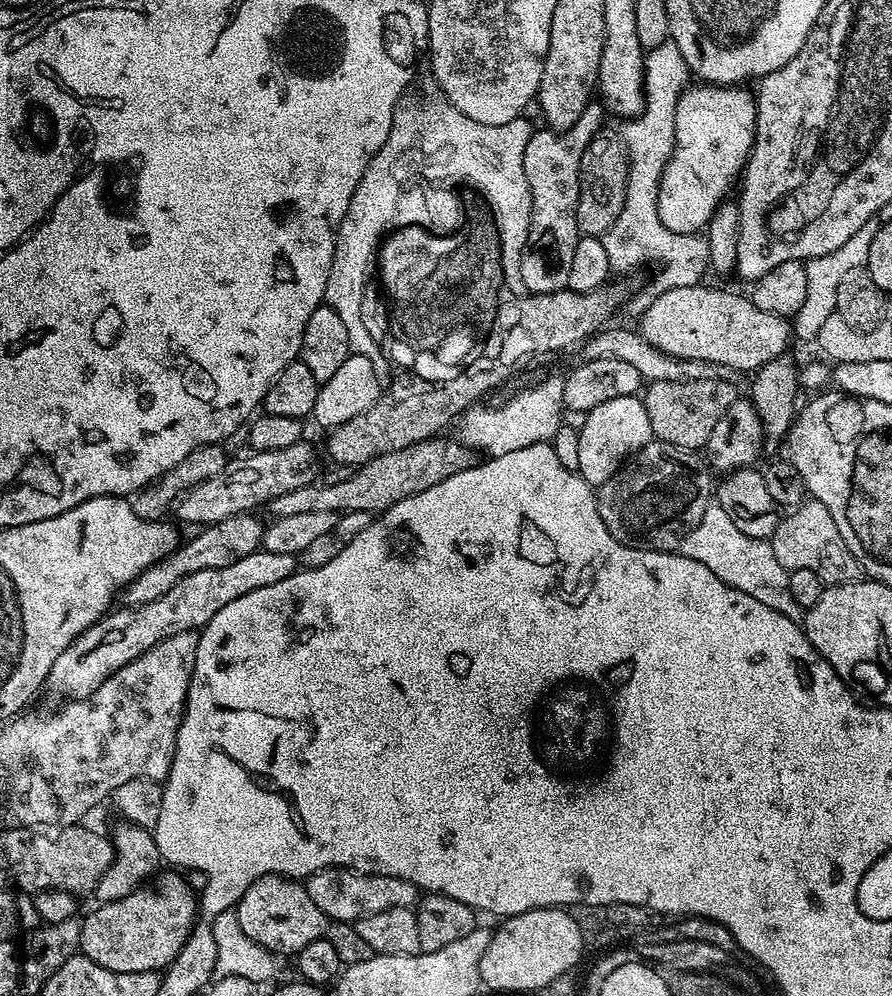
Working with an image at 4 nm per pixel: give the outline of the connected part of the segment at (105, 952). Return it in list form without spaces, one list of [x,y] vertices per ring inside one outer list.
[[[176,870],[168,871],[172,872],[155,877],[156,888],[141,886],[136,891],[126,894],[124,898],[101,903],[96,906],[100,908],[94,909],[86,918],[83,917],[80,928],[81,953],[98,962],[98,966],[122,974],[160,972],[167,969],[169,964],[173,964],[198,923],[198,892],[192,887],[187,875]]]

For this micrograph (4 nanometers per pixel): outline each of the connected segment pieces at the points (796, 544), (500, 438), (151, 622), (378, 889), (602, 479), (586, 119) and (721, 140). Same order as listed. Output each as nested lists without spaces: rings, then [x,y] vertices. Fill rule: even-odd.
[[[811,498],[805,499],[799,508],[791,509],[781,519],[771,538],[774,558],[782,562],[787,572],[794,570],[814,570],[825,585],[848,584],[851,580],[859,580],[862,576],[860,563],[850,554],[850,546],[842,542],[842,534],[838,534],[838,525],[822,502]]]
[[[559,375],[548,376],[541,384],[514,393],[505,404],[497,408],[477,407],[476,416],[468,420],[468,428],[458,433],[459,439],[477,453],[488,452],[484,454],[489,457],[510,454],[510,450],[522,450],[526,446],[551,441],[552,435],[560,429],[562,423],[560,412],[565,411],[563,389],[564,382]]]
[[[261,550],[246,554],[246,558],[233,562],[231,566],[198,570],[198,574],[182,578],[182,582],[152,602],[117,607],[97,624],[88,627],[70,646],[66,646],[66,650],[62,650],[62,654],[58,654],[58,662],[54,662],[48,675],[47,687],[61,692],[64,698],[94,694],[94,690],[98,690],[110,674],[126,666],[126,662],[134,662],[134,658],[146,654],[146,650],[158,646],[158,642],[174,638],[174,634],[202,630],[210,618],[214,618],[222,606],[230,606],[234,598],[242,598],[242,594],[250,594],[250,590],[262,590],[262,586],[274,586],[274,582],[282,582],[282,578],[290,578],[296,571],[297,557]]]
[[[323,868],[314,875],[307,877],[306,887],[310,898],[314,898],[314,906],[322,910],[324,915],[332,922],[355,922],[364,916],[369,916],[382,910],[391,908],[412,908],[419,901],[422,893],[414,886],[414,882],[406,882],[397,876],[373,876],[362,872],[356,872],[352,868]]]
[[[639,395],[626,398],[614,398],[611,402],[602,402],[602,406],[594,406],[583,417],[584,425],[579,425],[578,431],[578,472],[587,484],[599,486],[605,484],[629,458],[636,455],[637,450],[646,446],[653,439],[650,417],[646,414],[646,406]]]
[[[590,102],[586,110],[582,110],[582,118],[578,118],[578,122],[574,122],[574,126],[570,126],[565,132],[536,130],[526,144],[524,165],[526,182],[530,182],[532,209],[528,245],[524,247],[520,263],[525,293],[562,292],[568,287],[574,248],[578,246],[582,235],[578,226],[582,154],[586,154],[590,138],[594,138],[605,127],[604,116],[606,117],[605,109],[599,103]]]
[[[696,82],[685,88],[680,95],[674,118],[676,145],[667,157],[658,190],[658,218],[666,230],[674,230],[687,236],[701,231],[716,213],[719,204],[725,203],[728,191],[733,191],[738,177],[743,173],[756,133],[756,97],[744,86],[721,86]]]

